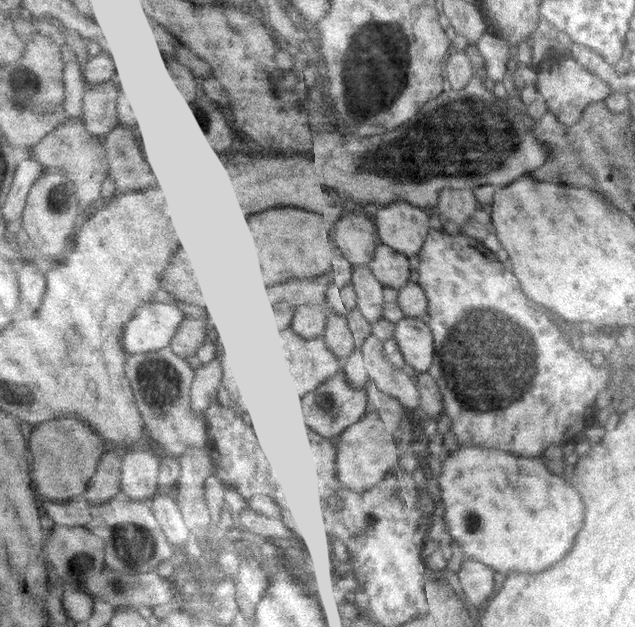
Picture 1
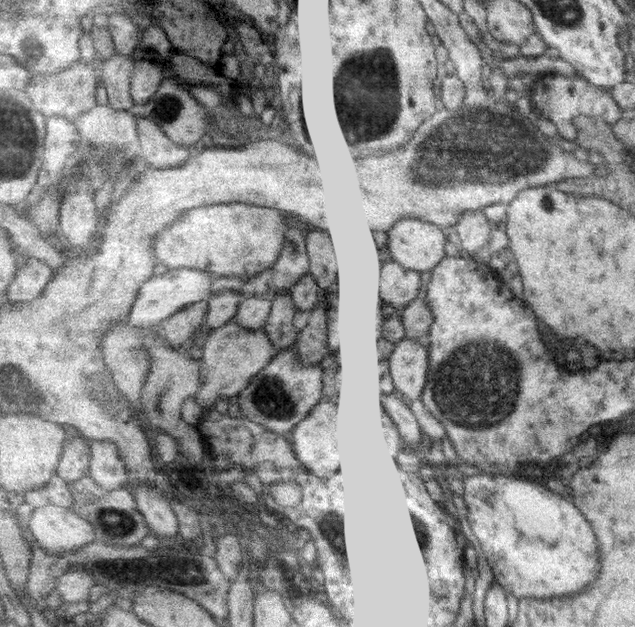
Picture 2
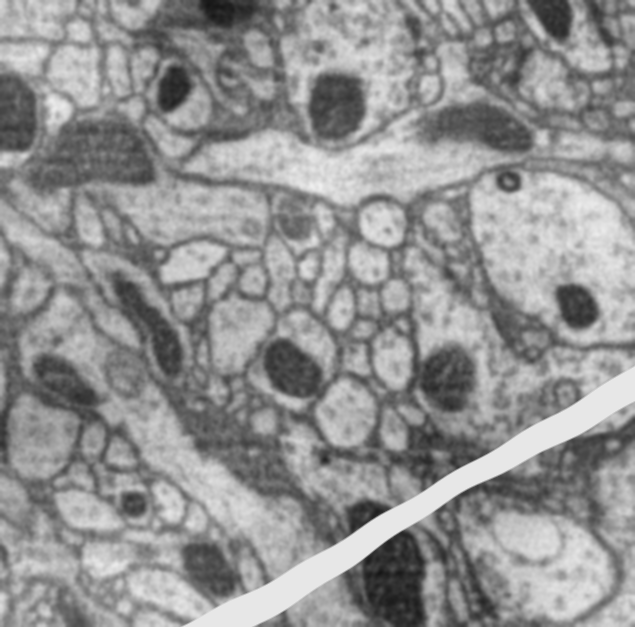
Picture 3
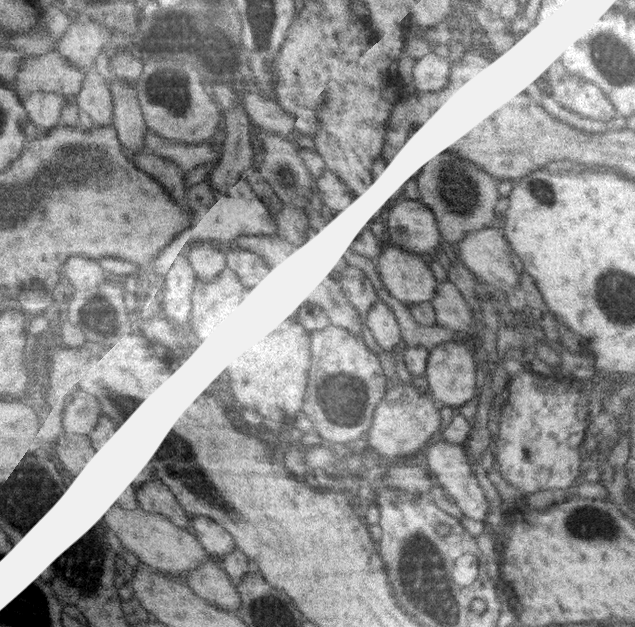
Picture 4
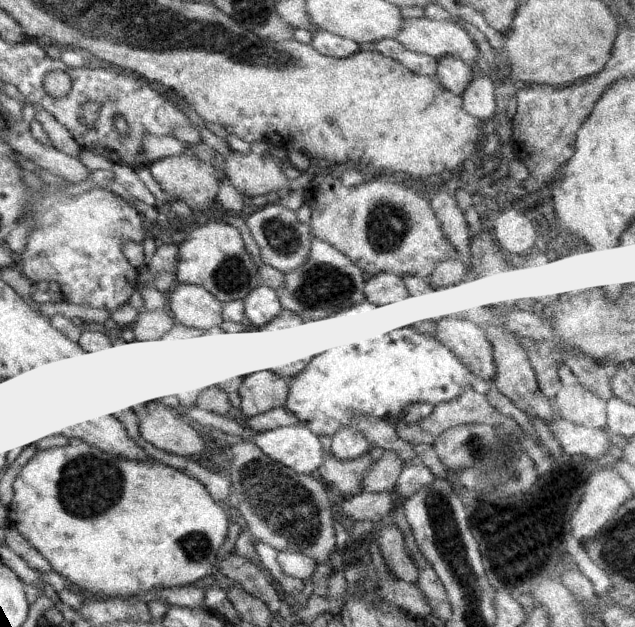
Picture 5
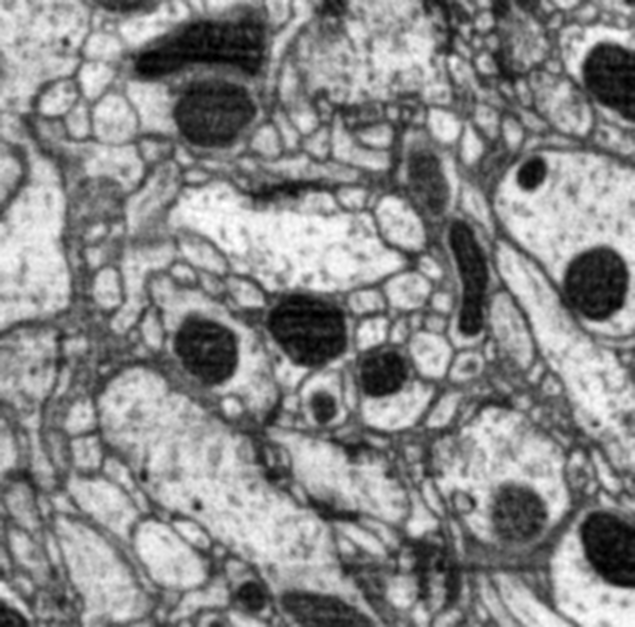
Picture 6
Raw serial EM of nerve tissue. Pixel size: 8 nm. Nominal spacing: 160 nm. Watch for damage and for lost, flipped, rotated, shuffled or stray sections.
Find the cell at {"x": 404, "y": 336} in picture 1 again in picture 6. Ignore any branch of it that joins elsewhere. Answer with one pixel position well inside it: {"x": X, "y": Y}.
{"x": 432, "y": 353}

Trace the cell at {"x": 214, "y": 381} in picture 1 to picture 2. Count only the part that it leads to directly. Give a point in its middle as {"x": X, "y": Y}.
{"x": 173, "y": 378}

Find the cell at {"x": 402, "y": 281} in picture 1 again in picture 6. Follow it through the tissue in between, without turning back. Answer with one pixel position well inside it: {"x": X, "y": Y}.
{"x": 411, "y": 291}

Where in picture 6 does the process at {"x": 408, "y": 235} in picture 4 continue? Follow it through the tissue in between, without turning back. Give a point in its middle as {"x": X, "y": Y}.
{"x": 401, "y": 223}

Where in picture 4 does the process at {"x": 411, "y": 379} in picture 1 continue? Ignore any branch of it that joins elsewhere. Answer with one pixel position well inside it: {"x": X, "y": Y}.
{"x": 450, "y": 463}

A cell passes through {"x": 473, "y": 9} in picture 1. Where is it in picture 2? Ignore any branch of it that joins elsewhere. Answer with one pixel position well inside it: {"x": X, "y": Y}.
{"x": 42, "y": 356}

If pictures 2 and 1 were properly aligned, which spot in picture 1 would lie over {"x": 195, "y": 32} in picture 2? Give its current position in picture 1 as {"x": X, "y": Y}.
{"x": 224, "y": 40}

